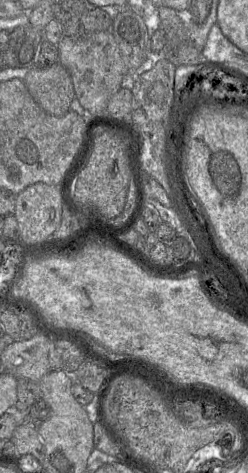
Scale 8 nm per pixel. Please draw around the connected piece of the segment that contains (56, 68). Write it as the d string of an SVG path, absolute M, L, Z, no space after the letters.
M56 63L44 69L30 68L23 81L35 103L47 114L60 117L69 111L75 94L71 77L61 64Z

